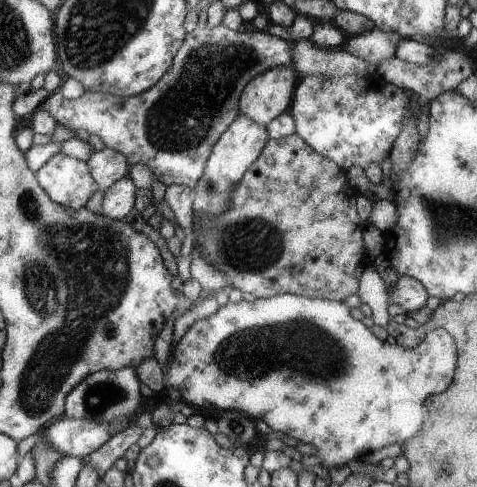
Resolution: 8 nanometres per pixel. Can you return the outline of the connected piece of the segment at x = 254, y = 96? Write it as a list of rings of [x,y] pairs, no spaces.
[[[294,65],[270,68],[245,86],[240,98],[240,114],[265,127],[289,110],[299,80]]]

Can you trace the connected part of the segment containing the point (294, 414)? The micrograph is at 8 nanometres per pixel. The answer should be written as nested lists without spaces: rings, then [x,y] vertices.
[[[280,293],[268,298],[258,298],[254,302],[243,300],[233,303],[228,301],[212,316],[194,322],[186,330],[181,341],[172,344],[174,350],[170,350],[168,366],[166,366],[168,372],[166,372],[166,378],[164,378],[165,384],[176,398],[184,399],[187,404],[198,406],[198,408],[200,406],[202,408],[218,408],[218,410],[236,408],[236,410],[249,415],[260,426],[268,424],[276,432],[282,432],[286,436],[292,436],[294,440],[300,440],[304,444],[314,446],[316,448],[315,455],[322,460],[322,465],[328,469],[330,467],[342,468],[352,460],[362,459],[366,454],[382,450],[382,448],[392,446],[392,444],[401,445],[406,440],[416,437],[416,434],[420,432],[425,424],[424,412],[428,410],[424,410],[426,407],[424,402],[428,402],[430,397],[444,392],[450,386],[457,366],[458,350],[456,350],[456,343],[454,338],[443,328],[437,328],[417,347],[412,349],[406,349],[398,344],[390,346],[390,344],[378,340],[374,334],[370,334],[366,324],[354,320],[350,316],[350,310],[352,308],[348,308],[344,301],[308,298],[308,296],[298,296],[298,294],[292,293]]]

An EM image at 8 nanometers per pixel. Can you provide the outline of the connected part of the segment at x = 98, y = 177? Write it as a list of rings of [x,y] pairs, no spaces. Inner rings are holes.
[[[105,147],[102,150],[93,151],[87,162],[94,182],[97,182],[98,188],[102,192],[129,173],[128,159],[121,152],[111,148]]]

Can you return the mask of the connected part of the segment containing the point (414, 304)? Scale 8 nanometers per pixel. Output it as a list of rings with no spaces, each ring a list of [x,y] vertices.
[[[399,276],[396,284],[388,291],[389,304],[400,306],[406,313],[420,310],[428,302],[428,293],[418,279],[410,276]]]

